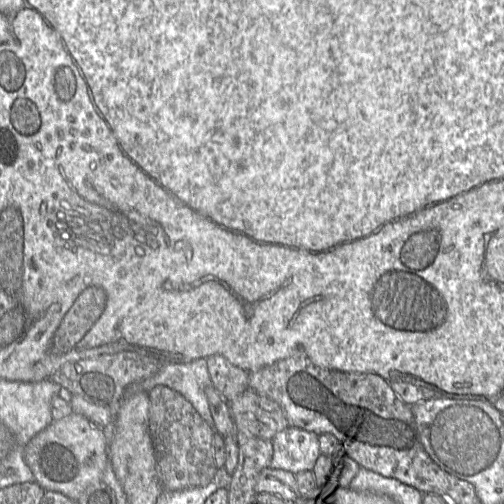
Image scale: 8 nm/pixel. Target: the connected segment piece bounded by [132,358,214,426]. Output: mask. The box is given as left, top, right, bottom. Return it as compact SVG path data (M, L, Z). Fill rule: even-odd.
M207 360L191 362L162 363L159 371L145 380L132 384L133 388L144 388L147 393L154 385L165 385L183 395L199 415L213 426L205 388L213 385L208 371Z

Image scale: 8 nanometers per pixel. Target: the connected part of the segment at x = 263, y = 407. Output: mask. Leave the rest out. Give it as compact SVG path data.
M247 389L240 396L228 401L228 406L235 424L236 432L243 432L262 439L272 439L279 431L289 427L286 415L281 406L270 398Z

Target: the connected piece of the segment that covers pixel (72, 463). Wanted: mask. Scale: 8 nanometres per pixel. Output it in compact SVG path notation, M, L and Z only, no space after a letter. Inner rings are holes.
M73 412L62 419L53 420L36 434L25 447L24 459L35 481L46 491L60 492L75 501L89 485L103 482L109 463L108 443L102 428Z

